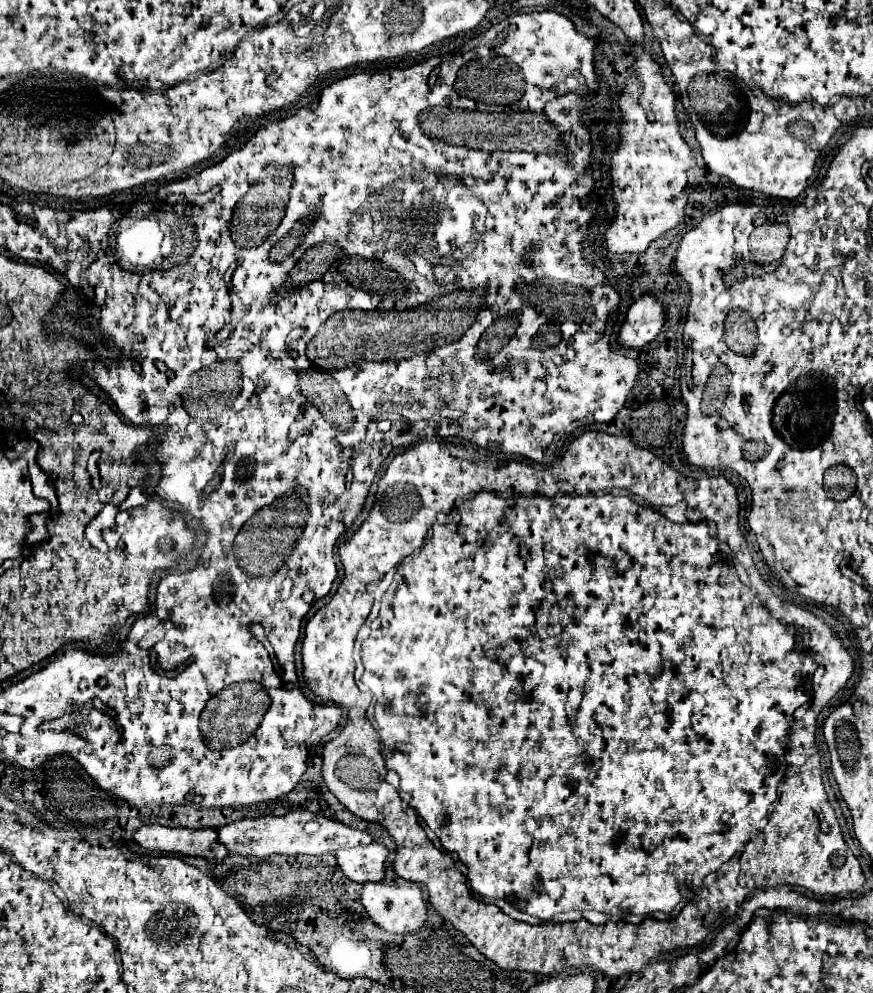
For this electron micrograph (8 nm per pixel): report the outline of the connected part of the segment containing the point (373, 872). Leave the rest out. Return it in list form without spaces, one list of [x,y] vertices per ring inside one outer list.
[[[378,841],[364,847],[340,849],[336,853],[338,867],[342,869],[342,873],[356,883],[382,881],[386,869],[386,857],[388,857],[388,849]]]

